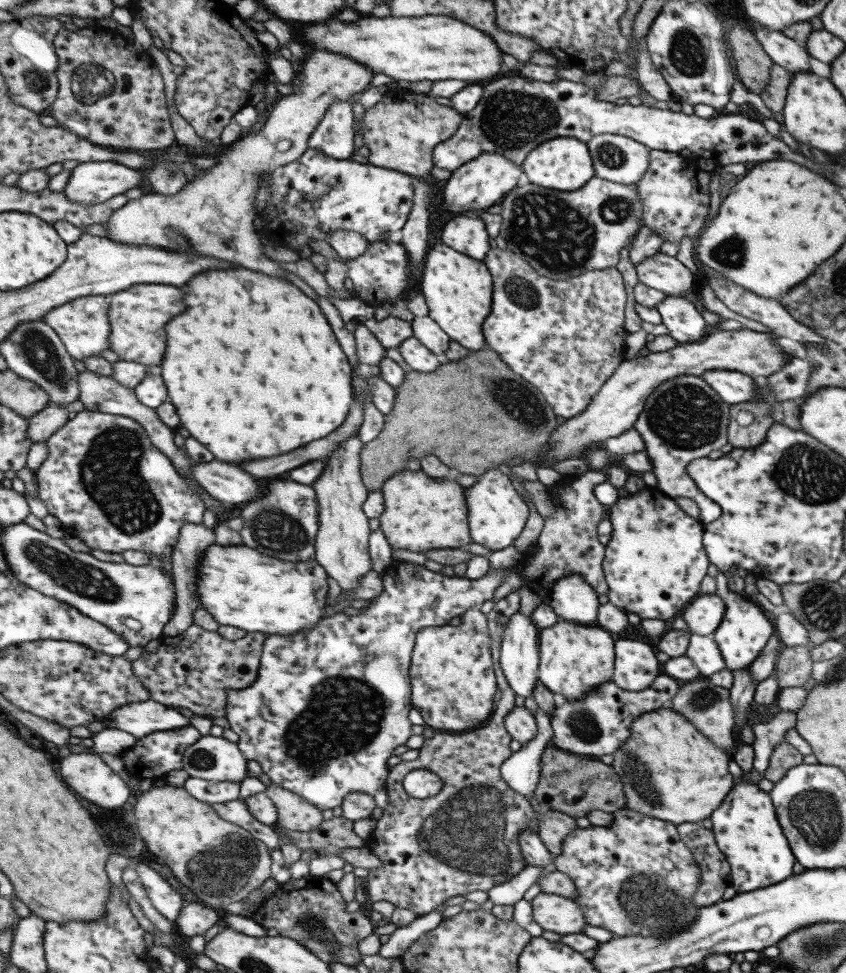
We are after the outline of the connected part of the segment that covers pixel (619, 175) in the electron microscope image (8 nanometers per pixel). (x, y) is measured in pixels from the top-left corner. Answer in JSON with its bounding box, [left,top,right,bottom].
[586,133,648,184]

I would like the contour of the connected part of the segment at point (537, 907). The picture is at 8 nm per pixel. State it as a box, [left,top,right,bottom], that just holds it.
[530,893,585,935]

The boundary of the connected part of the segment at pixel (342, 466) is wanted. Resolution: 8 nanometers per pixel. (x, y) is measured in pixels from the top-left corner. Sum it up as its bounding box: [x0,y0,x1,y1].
[311,431,372,594]

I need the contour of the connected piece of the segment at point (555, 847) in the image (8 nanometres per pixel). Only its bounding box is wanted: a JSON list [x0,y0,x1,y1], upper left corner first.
[539,810,575,856]

